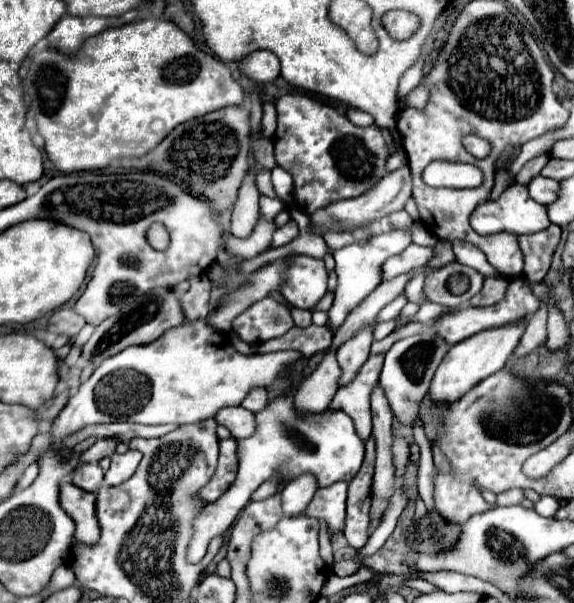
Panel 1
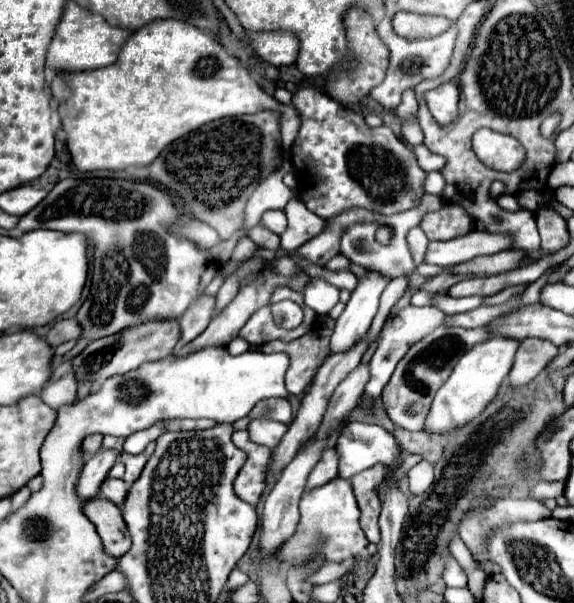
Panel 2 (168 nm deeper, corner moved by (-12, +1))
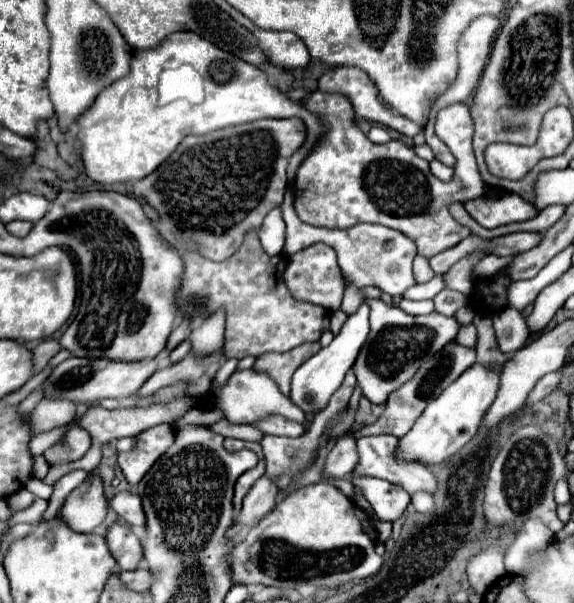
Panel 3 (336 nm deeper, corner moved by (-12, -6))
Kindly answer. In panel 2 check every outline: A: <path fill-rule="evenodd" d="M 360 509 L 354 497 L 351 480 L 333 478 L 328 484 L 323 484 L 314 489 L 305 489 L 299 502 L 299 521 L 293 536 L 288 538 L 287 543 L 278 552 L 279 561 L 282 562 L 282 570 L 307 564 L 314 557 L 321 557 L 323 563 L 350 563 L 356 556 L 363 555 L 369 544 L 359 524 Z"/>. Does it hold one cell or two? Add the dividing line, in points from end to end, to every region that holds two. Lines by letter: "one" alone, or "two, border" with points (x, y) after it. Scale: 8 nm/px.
A: one

